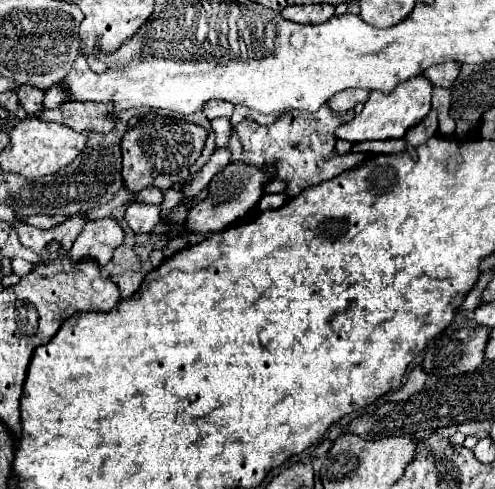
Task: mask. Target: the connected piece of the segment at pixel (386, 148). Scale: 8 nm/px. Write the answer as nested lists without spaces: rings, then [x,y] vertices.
[[[388,139],[383,141],[366,141],[356,143],[350,153],[392,154],[404,151],[406,141],[404,139]]]

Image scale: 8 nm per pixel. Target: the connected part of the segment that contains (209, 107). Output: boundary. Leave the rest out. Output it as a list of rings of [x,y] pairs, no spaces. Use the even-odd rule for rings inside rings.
[[[208,101],[204,103],[204,115],[208,119],[214,119],[214,117],[232,117],[232,111],[234,111],[234,105],[228,103],[228,101]]]

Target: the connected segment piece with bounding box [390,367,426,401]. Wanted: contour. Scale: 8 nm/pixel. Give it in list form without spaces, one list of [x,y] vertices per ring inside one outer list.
[[[420,367],[412,369],[408,379],[406,379],[406,383],[404,383],[404,387],[398,393],[390,395],[390,401],[404,401],[404,399],[408,399],[410,395],[414,395],[414,393],[418,393],[422,389],[424,381],[426,381],[426,373]]]

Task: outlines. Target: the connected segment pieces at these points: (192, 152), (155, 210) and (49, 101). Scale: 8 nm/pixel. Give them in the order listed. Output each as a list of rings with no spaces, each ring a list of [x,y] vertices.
[[[150,117],[142,119],[136,127],[128,129],[122,139],[122,177],[126,189],[140,193],[146,187],[168,189],[172,185],[184,183],[190,177],[190,167],[196,163],[204,149],[206,129],[186,123],[174,117]]]
[[[130,203],[124,213],[124,219],[134,233],[150,233],[154,229],[154,225],[160,221],[160,207]]]
[[[64,81],[52,85],[52,87],[46,91],[44,107],[46,107],[46,109],[56,109],[56,107],[60,107],[60,103],[66,103],[66,101],[68,101],[66,89],[68,89],[68,85],[66,85]]]

